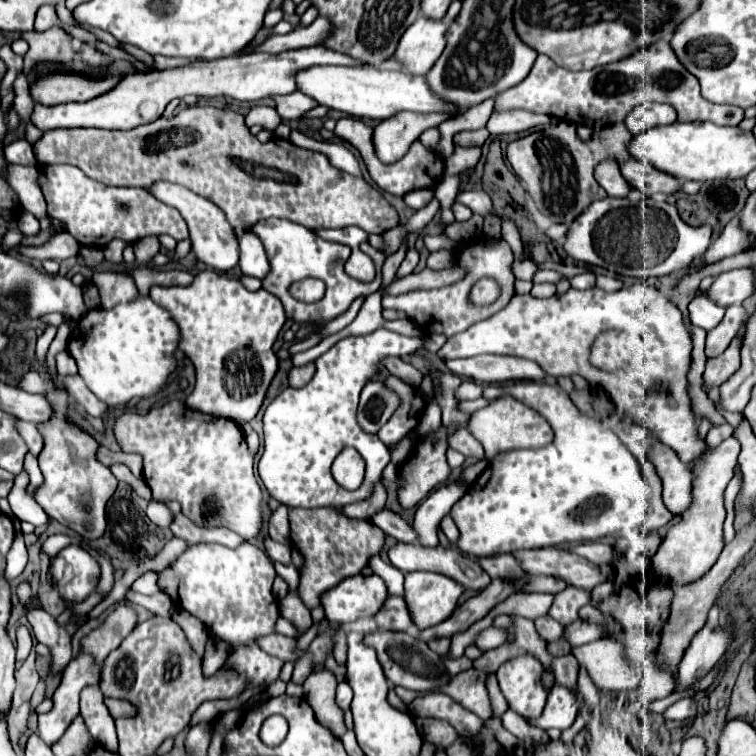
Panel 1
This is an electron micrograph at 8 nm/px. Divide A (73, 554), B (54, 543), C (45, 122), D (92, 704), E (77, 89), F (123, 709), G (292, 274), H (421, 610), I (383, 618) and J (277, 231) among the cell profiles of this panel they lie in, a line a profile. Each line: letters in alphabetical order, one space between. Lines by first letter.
A
B
C
D
E
F
G J
H
I

